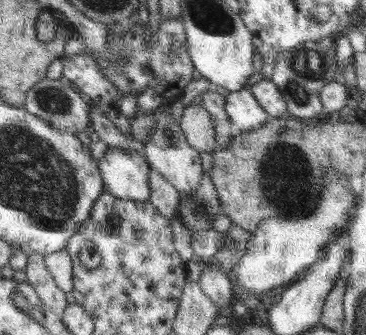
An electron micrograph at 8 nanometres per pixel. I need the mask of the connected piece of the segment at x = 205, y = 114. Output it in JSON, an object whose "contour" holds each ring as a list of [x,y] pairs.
{"contour":[[[189,105],[180,119],[187,143],[199,153],[212,154],[219,149],[210,113],[202,105]]]}

